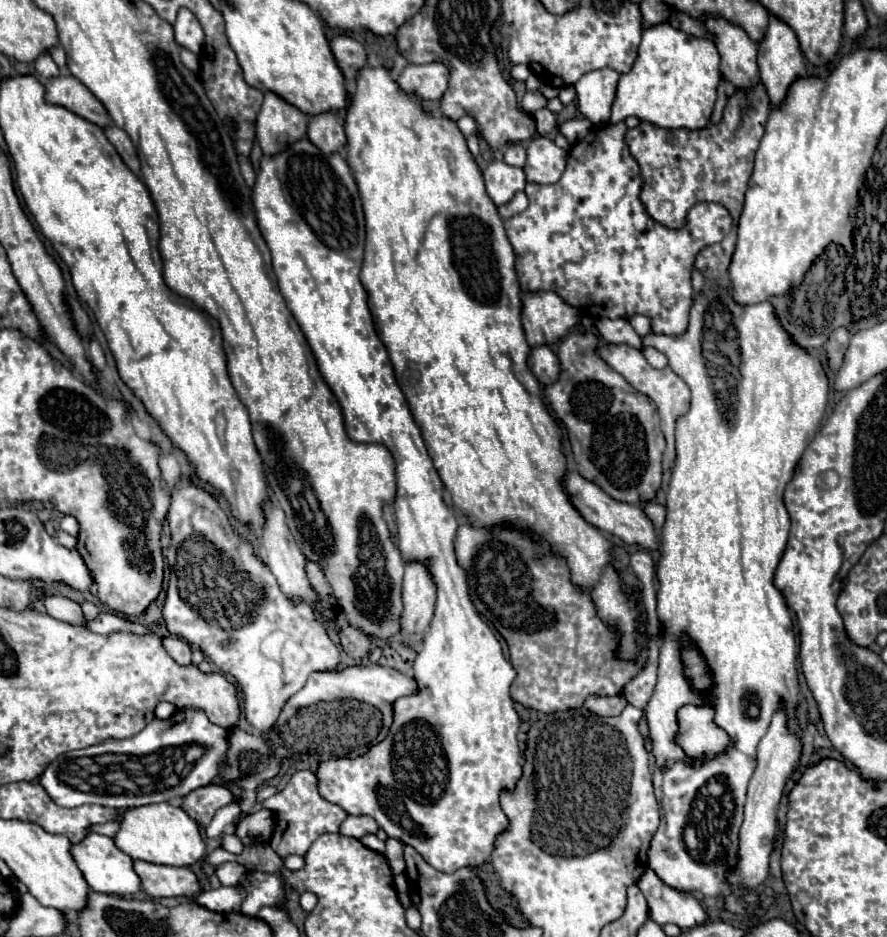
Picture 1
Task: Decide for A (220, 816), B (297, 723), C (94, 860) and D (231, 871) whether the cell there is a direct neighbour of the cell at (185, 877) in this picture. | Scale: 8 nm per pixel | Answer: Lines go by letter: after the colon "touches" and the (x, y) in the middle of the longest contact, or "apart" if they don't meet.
A: apart
B: apart
C: touches (138, 874)
D: apart

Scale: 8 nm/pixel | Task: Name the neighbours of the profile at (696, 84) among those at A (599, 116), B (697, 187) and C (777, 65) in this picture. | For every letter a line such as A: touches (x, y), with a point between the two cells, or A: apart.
A: touches (613, 99)
B: touches (674, 128)
C: apart

